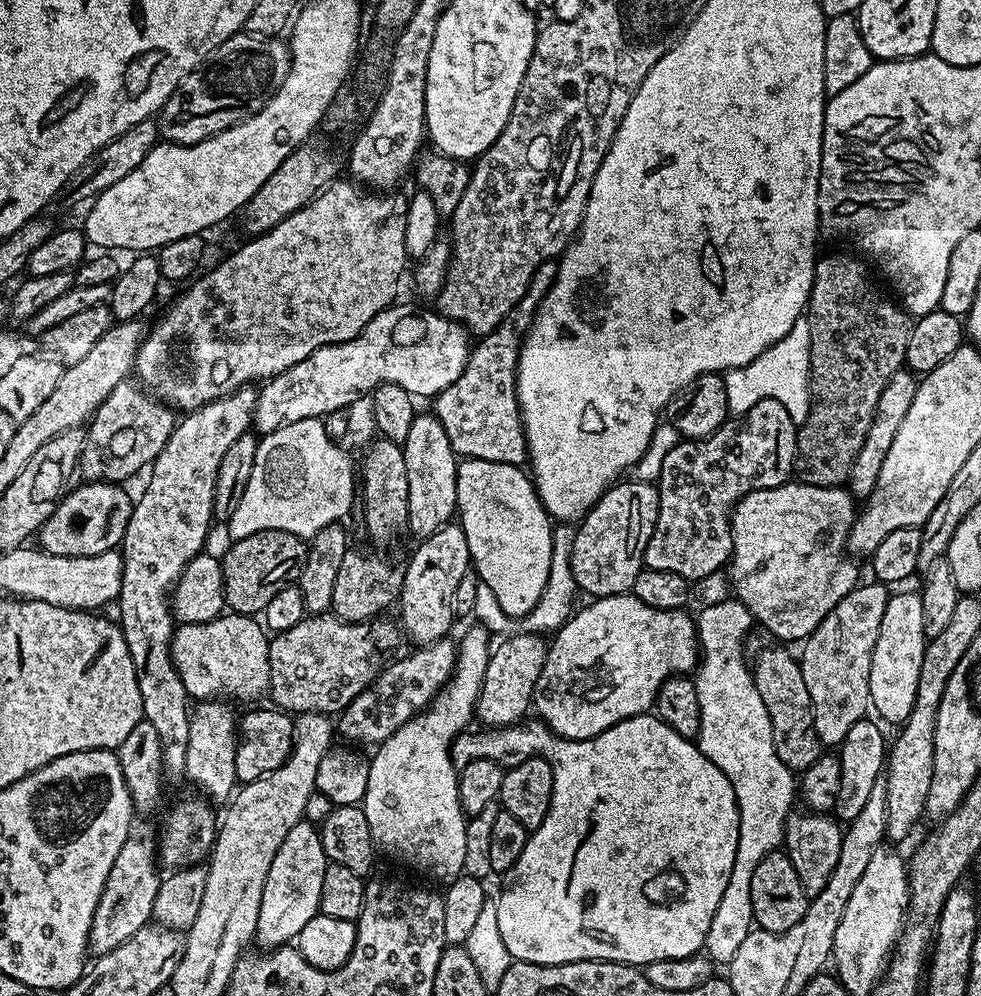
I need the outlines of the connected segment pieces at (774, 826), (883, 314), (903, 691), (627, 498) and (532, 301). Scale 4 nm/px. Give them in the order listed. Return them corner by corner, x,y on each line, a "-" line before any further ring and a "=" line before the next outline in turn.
729,598
717,604
708,604
695,617
696,634
700,638
700,655
698,667
694,672
696,689
698,690
698,710
700,711
700,734
698,747
700,751
730,778
736,795
736,805
740,811
740,833
738,834
738,850
734,850
734,866
730,869
730,882
726,882
726,891
722,893
722,902
718,902
718,910
714,910
714,918
710,921
710,930
706,930
706,942
703,951
713,965
726,966
734,958
734,953
742,946
746,934
754,927
752,903
750,902
750,882
754,879
754,869
766,854
777,851
784,843
784,830
790,813
793,811
792,799
798,796
798,780
793,772
778,758
778,750
774,750
774,734
770,726
770,714
766,714
766,706
758,694
758,686
752,677
750,664
744,661
744,639
748,631
754,628
750,610
741,600
=
836,252
833,256
821,255
816,261
816,269
812,279
812,293
808,296
806,309
806,318
810,322
810,366
812,367
808,377
808,413
806,414
806,422
802,422
796,429
794,472
801,484
834,488
847,481
850,466
854,466
854,458
858,458
858,450
862,450
862,442
866,442
866,430
870,430
870,422
874,420
874,406
878,406
878,398
882,394
882,390
886,390
886,382
890,382
890,377
900,368
905,367
906,342
912,333
913,321
903,307
891,295
889,296
883,296
880,293
879,286
868,277
867,266
852,256
843,256
842,253
=
912,590
889,595
875,643
874,658
871,659
869,703
873,711
877,711
890,724
901,725
913,709
927,641
919,593
=
628,479
603,492
600,501
574,528
572,547
568,550
570,570
577,589
581,593
589,592
592,598
631,593
638,574
645,567
644,551
659,516
659,494
655,483
=
547,260
542,262
542,266
538,266
538,270
534,270
534,274
530,278
530,282
526,286
526,294
522,294
519,304
514,306
514,310
510,310
510,314
506,314
506,318
502,318
502,322
498,326
494,326
494,330
490,330
488,336
481,336
475,341
474,347
469,351
468,361
464,367
464,372
458,378
458,382
454,382
450,386
446,386
446,390
442,390
434,397
434,415
438,418
438,422
442,422
442,430
446,430
446,438
450,438
450,446
456,451
457,457
466,460
485,460
486,462
502,462
503,464
523,465
528,458
528,443
524,437
524,423
520,417
520,407
518,406
518,398
516,397
516,367
518,366
518,358
520,357
520,348
524,345
524,335
530,330
530,326
534,322
534,314
536,307
542,302
544,295
550,290
550,286
556,277
556,260

